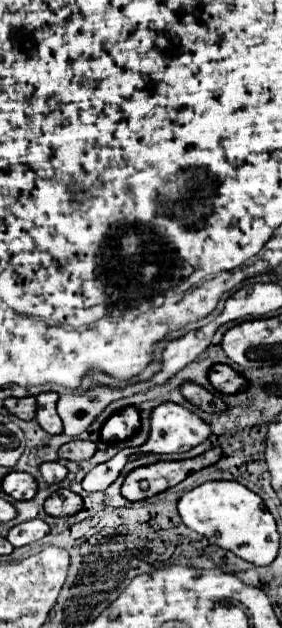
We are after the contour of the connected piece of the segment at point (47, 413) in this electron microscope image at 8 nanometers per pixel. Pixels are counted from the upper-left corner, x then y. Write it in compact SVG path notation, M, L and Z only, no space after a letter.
M41 392L37 396L37 416L35 416L35 420L49 434L61 434L61 430L63 430L61 418L57 416L57 410L55 410L57 398L59 396L55 392Z

